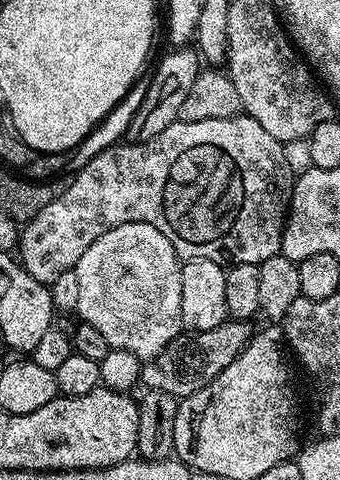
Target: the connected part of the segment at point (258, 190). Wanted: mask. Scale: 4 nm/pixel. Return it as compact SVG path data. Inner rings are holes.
M240 112L227 119L201 119L192 120L190 123L176 121L167 128L163 128L163 132L159 132L159 136L151 136L151 140L146 142L125 140L122 143L122 146L109 146L106 150L99 151L77 175L72 175L69 178L69 186L60 196L51 200L51 204L47 204L47 208L43 208L34 218L24 223L23 229L20 231L19 251L21 250L21 254L19 253L19 261L28 274L35 276L35 280L46 284L59 280L59 276L63 276L63 272L74 269L80 257L87 251L87 248L90 248L91 244L95 243L95 240L98 240L99 236L103 236L105 232L109 232L113 228L118 228L119 225L132 222L151 224L152 227L163 232L182 260L206 258L222 264L242 262L243 264L260 266L263 260L271 260L271 256L281 253L281 231L285 229L295 175L287 164L284 145L279 140L275 140L275 136L271 136L271 132L266 132L259 125L259 120Z

